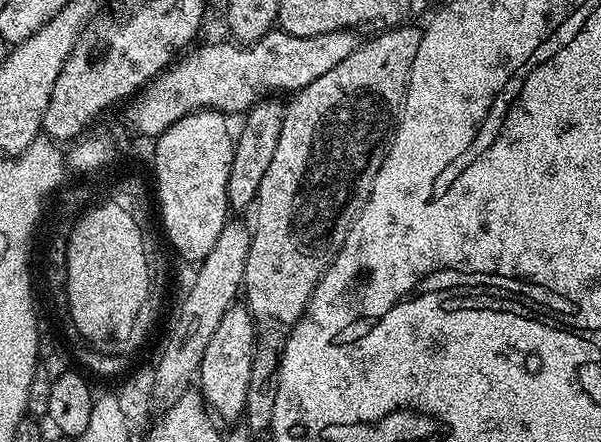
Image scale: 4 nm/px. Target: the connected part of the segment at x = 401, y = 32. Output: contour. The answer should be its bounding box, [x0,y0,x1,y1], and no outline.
[245,24,423,327]

